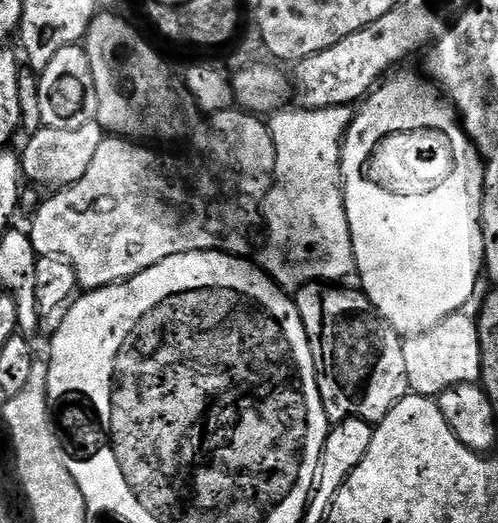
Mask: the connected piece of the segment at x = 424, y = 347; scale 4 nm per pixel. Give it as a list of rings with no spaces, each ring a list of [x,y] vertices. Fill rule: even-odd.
[[[460,313],[446,317],[434,329],[411,336],[404,343],[408,390],[414,395],[439,397],[451,387],[476,383],[480,374],[480,328]]]

